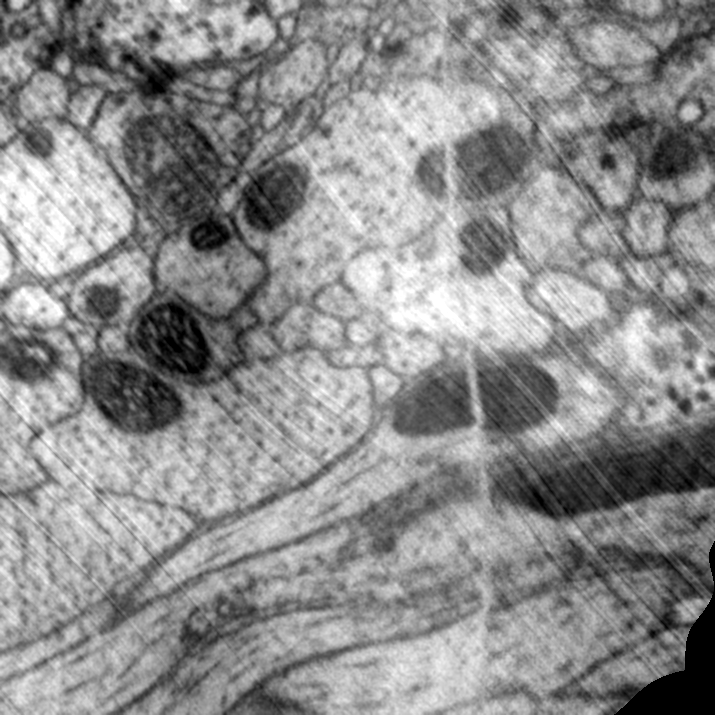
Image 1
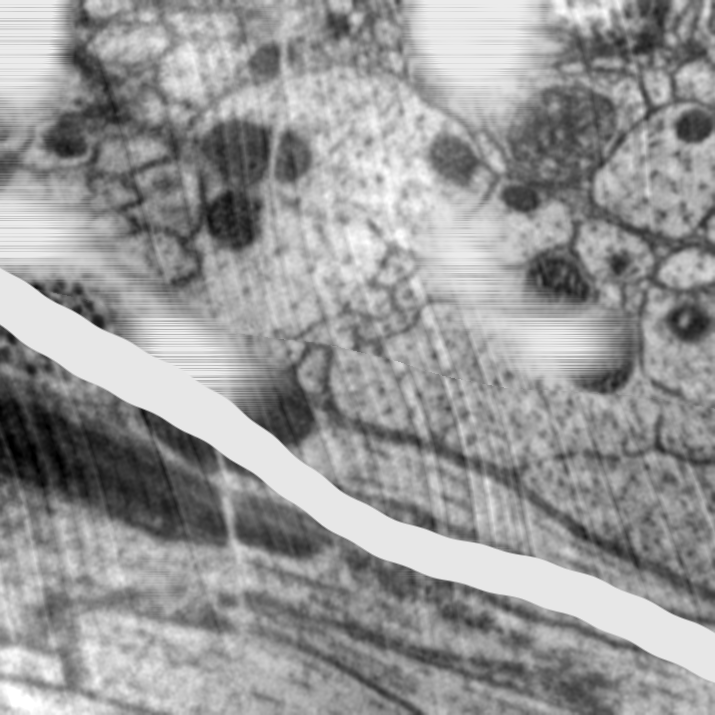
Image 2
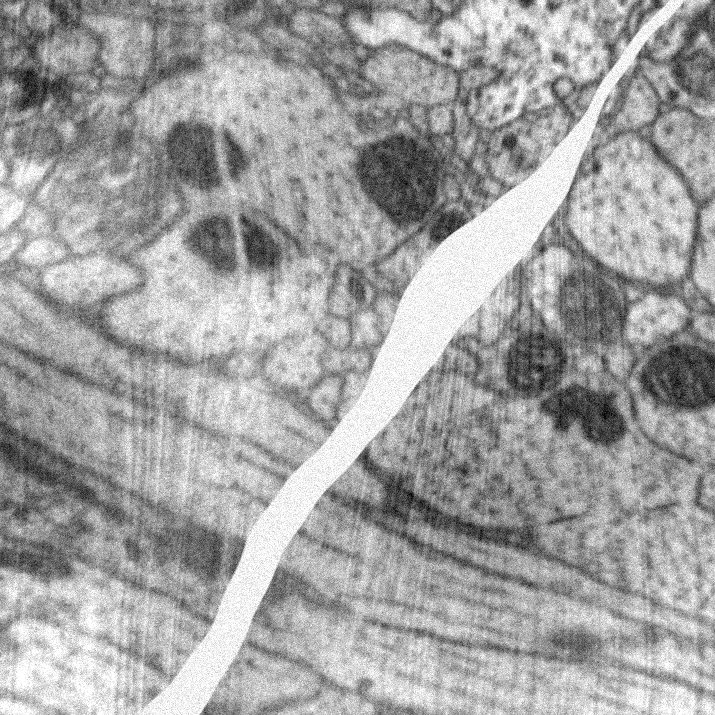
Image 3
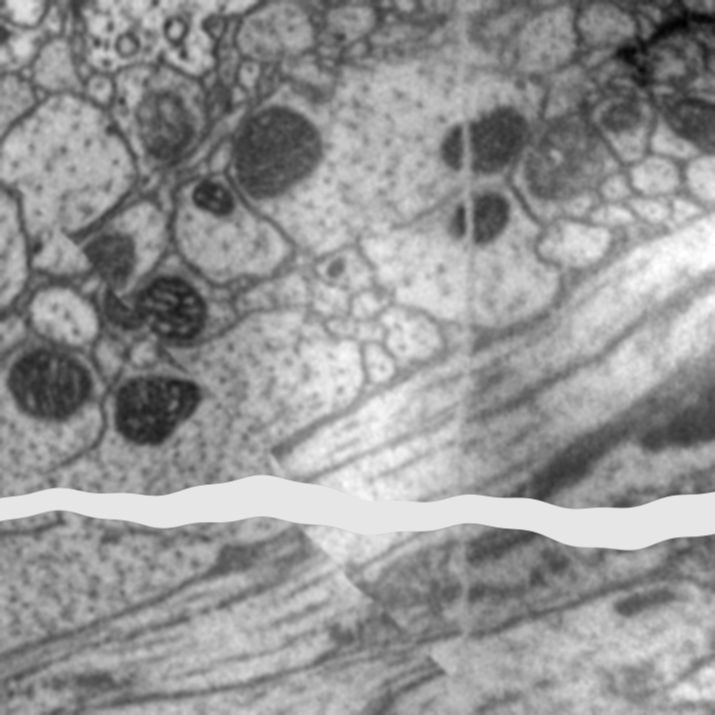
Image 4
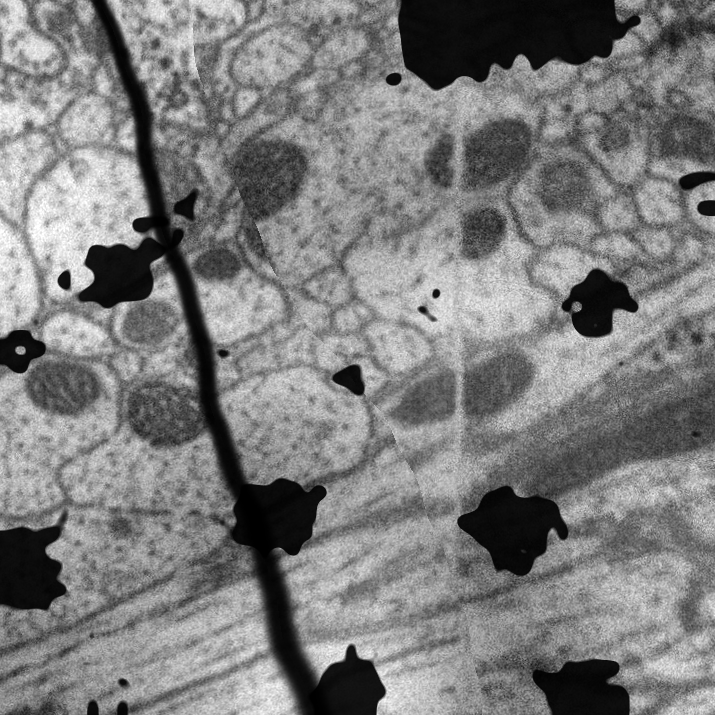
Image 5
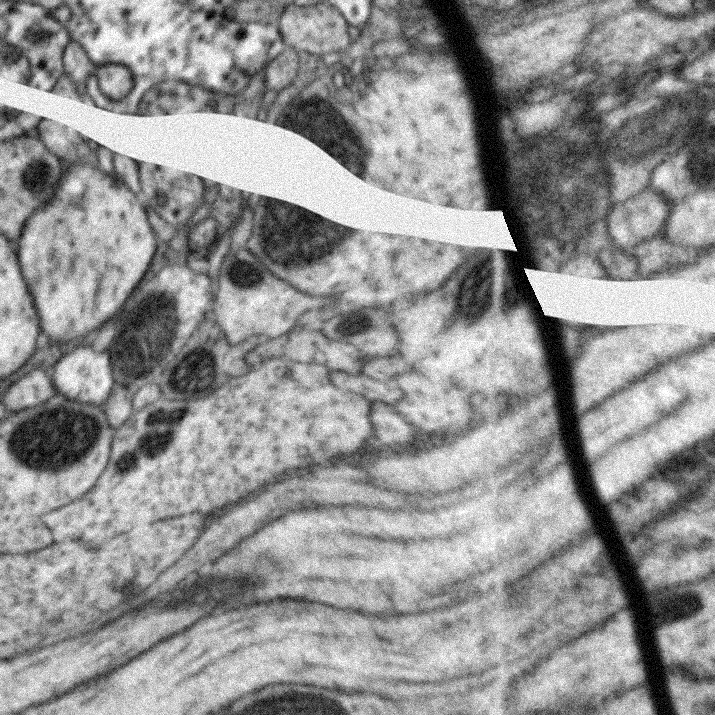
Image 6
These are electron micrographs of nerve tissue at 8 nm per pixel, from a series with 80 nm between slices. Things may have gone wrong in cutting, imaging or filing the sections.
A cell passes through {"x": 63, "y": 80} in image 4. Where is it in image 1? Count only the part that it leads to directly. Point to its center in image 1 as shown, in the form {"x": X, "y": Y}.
{"x": 47, "y": 94}

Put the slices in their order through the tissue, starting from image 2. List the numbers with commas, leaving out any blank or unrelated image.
2, 1, 5, 4, 3, 6

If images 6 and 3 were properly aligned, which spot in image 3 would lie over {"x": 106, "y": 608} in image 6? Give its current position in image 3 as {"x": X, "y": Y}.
{"x": 648, "y": 596}

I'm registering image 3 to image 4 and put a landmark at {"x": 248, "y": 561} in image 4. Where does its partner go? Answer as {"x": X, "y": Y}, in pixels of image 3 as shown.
{"x": 507, "y": 542}

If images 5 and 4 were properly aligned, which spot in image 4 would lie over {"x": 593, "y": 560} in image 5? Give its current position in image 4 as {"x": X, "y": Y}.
{"x": 595, "y": 592}

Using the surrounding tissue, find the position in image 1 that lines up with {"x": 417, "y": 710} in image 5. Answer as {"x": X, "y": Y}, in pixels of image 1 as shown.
{"x": 446, "y": 692}

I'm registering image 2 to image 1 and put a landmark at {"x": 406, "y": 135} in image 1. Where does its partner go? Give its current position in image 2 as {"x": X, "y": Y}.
{"x": 320, "y": 119}

